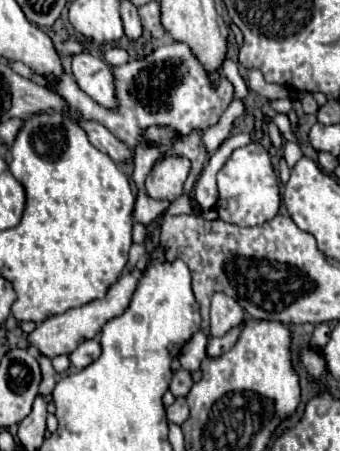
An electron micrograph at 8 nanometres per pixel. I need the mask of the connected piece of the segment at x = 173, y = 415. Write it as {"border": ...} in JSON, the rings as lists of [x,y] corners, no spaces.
{"border":[[[176,398],[176,402],[172,406],[166,408],[166,418],[168,422],[172,424],[184,424],[188,420],[190,412],[188,412],[188,404],[186,404],[186,398]]]}

